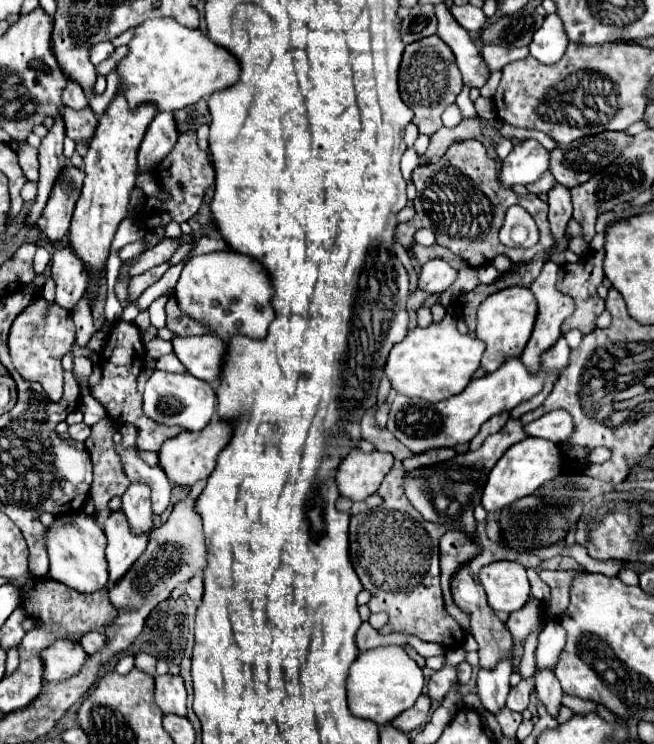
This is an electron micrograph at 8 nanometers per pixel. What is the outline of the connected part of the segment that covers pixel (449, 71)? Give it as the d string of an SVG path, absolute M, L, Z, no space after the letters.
M430 35L416 43L410 43L404 49L404 57L400 63L400 93L402 101L414 111L412 123L420 133L432 135L442 127L442 109L454 103L456 95L462 91L462 77L456 67L454 55L450 47L438 37Z

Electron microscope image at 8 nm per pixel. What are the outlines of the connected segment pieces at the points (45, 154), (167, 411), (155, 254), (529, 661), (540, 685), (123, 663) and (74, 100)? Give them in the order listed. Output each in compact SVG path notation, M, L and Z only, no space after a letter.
M56 117L54 127L48 131L48 135L42 139L42 145L38 149L38 159L40 159L40 179L38 179L38 197L32 203L32 209L26 217L26 227L34 229L38 227L40 213L44 211L44 205L48 203L48 195L52 193L52 185L56 183L58 173L66 165L66 157L62 155L62 141L64 141L64 123L62 117Z
M154 371L144 389L144 413L158 423L178 425L188 431L200 431L216 415L216 391L210 383L192 375Z
M162 239L156 247L152 247L152 249L148 249L148 251L144 251L140 257L138 257L138 261L130 267L130 277L132 275L140 275L140 273L144 273L146 269L150 269L150 267L156 267L156 265L160 265L160 263L166 263L172 255L174 255L174 251L180 247L180 239Z
M532 633L532 635L528 637L528 641L526 641L526 645L524 645L524 657L522 657L520 667L518 667L522 679L528 679L528 677L534 673L534 669L536 669L536 667L534 667L534 649L536 649L536 639L538 639L538 635Z
M538 671L536 673L536 697L546 707L546 711L552 717L558 717L558 711L562 707L562 689L558 679L554 677L554 671Z
M124 655L120 657L116 663L114 663L114 671L120 673L120 675L126 675L134 669L134 657L132 655Z
M68 81L62 91L62 103L72 109L84 109L88 105L88 99L86 99L84 91L80 89L80 85L76 85L74 81Z

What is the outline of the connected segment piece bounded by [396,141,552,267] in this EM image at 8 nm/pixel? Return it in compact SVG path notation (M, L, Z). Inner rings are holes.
M480 141L454 143L438 163L416 167L412 179L418 189L418 195L414 199L416 215L414 219L398 225L396 237L402 245L410 245L414 233L422 227L428 227L434 231L438 245L444 245L452 253L464 257L470 267L482 267L502 253L508 255L514 263L528 263L538 251L548 251L552 247L552 235L546 219L548 205L534 193L520 197L514 191L500 187L496 181L496 161L488 155L486 147ZM510 205L522 205L534 217L540 231L540 241L536 243L536 247L512 249L498 241L498 229L502 227L504 213Z

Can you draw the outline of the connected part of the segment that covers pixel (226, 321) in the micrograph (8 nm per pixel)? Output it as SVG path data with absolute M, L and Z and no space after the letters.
M214 251L192 257L184 265L174 297L188 317L208 325L212 335L228 341L238 333L250 339L266 337L268 325L276 317L272 309L272 295L272 277L254 257L236 251Z

